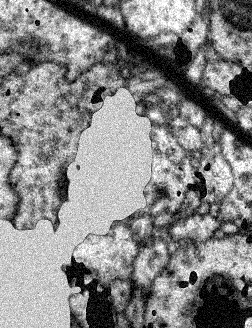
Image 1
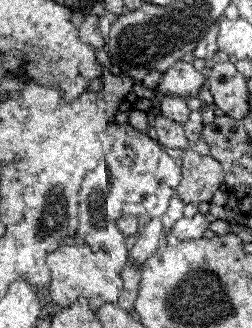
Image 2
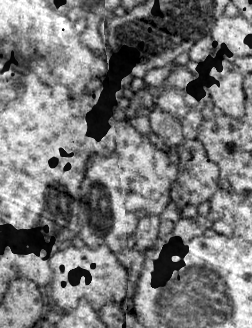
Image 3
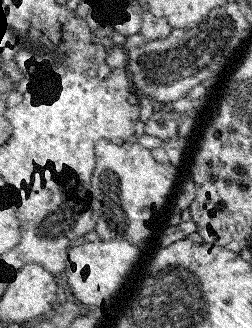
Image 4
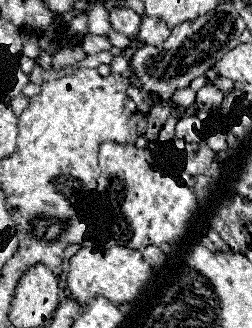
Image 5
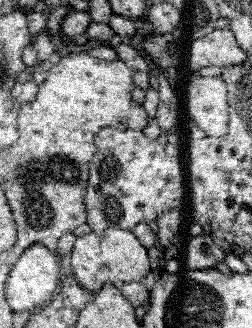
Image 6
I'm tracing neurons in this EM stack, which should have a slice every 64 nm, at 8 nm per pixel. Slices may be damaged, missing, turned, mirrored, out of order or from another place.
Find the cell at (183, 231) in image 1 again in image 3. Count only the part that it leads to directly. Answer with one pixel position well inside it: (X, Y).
(186, 229)

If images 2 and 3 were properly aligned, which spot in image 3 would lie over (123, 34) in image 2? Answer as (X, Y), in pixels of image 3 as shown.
(122, 32)

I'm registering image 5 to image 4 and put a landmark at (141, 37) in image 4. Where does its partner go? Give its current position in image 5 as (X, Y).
(139, 39)

